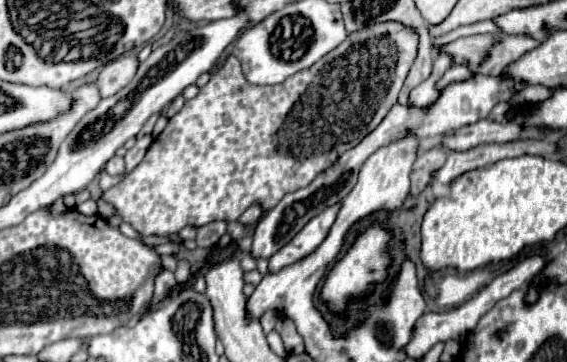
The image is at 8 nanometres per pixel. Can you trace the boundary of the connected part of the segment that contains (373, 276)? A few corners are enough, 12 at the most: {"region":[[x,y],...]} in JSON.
{"region":[[361,233],[321,289],[335,313],[387,281],[389,233]]}

